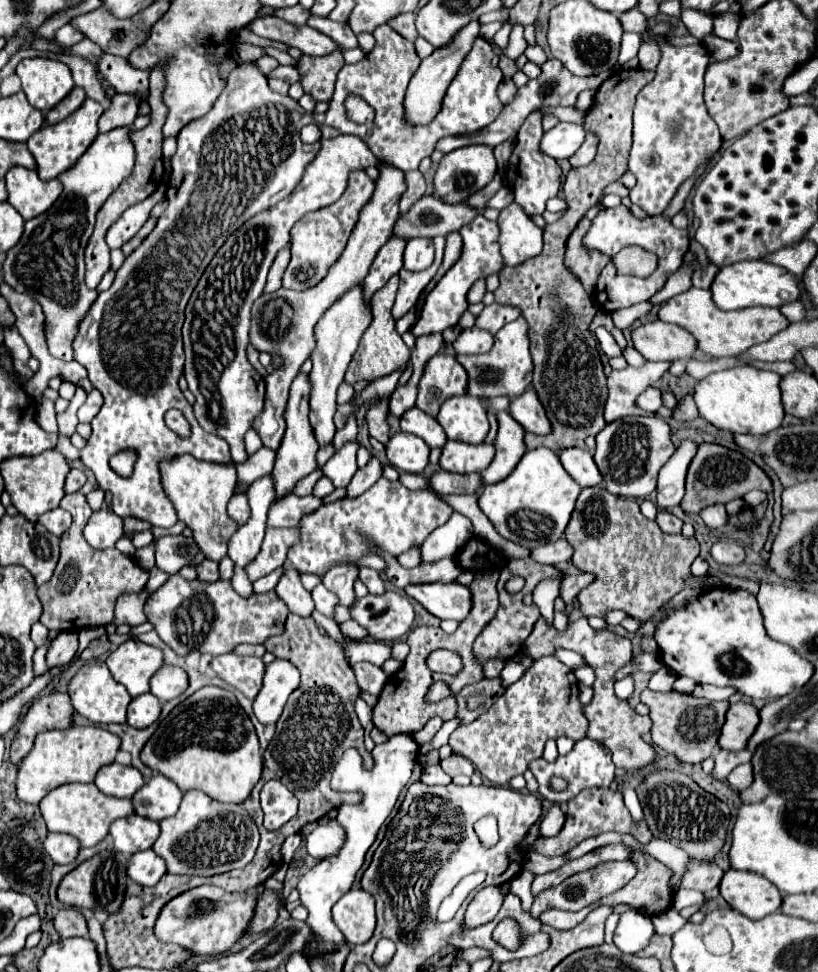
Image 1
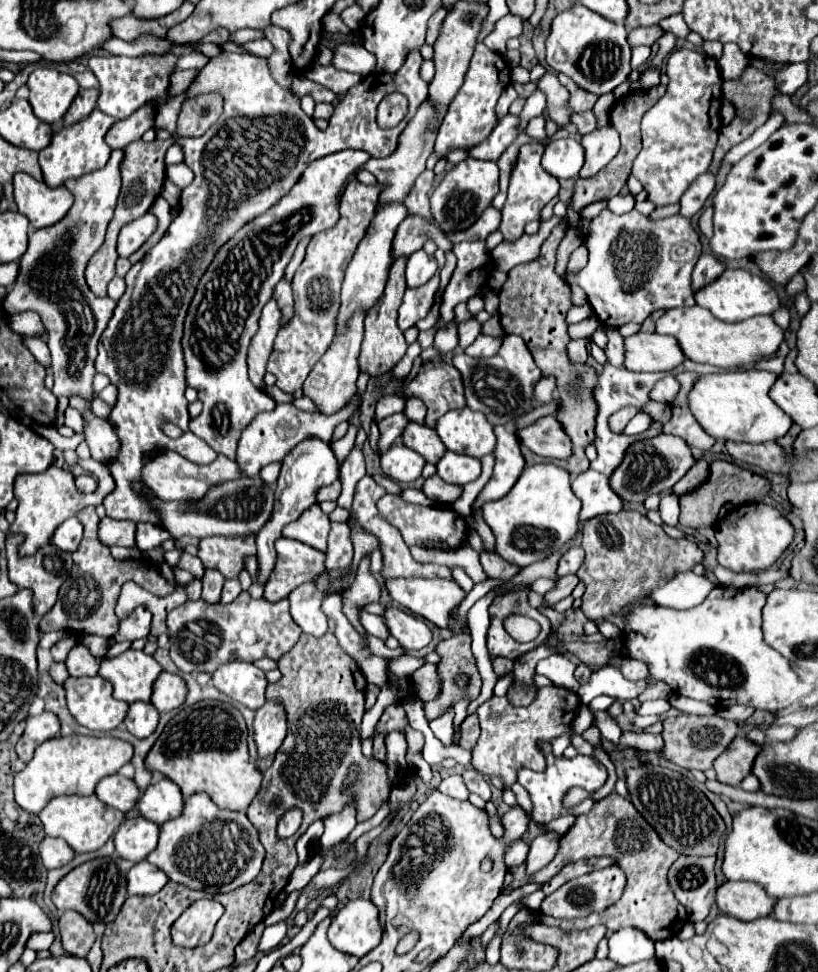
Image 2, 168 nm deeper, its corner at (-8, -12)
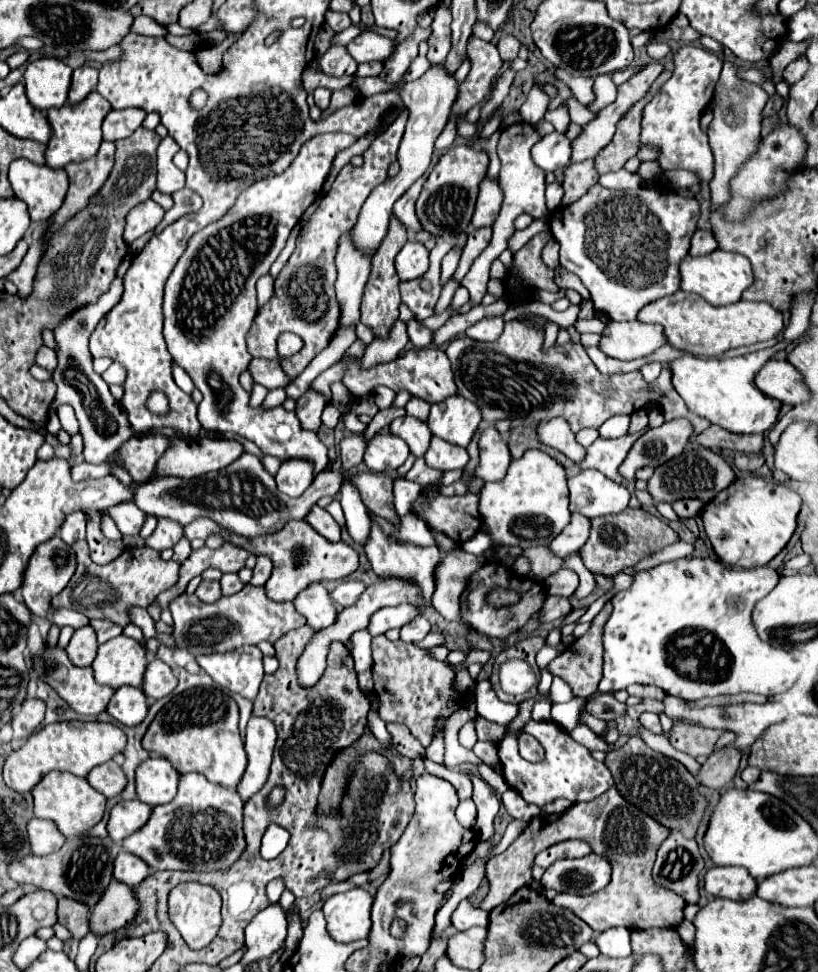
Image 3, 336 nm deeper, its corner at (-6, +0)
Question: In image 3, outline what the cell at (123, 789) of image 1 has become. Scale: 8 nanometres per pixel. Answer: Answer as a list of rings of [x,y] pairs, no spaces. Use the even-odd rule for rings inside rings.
[[[109,760],[109,762],[101,764],[101,766],[95,766],[91,770],[91,776],[87,776],[87,782],[91,782],[91,786],[95,790],[99,790],[107,798],[119,796],[127,786],[125,772],[121,772],[121,766],[115,764],[113,760]]]

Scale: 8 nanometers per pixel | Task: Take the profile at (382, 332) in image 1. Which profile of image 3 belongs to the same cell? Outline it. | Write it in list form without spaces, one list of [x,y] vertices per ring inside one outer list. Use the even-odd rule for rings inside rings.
[[[393,216],[391,224],[389,224],[389,232],[387,232],[385,240],[381,242],[381,248],[377,250],[377,254],[371,260],[371,276],[365,286],[363,304],[361,304],[361,322],[373,330],[375,338],[381,338],[381,340],[389,334],[389,328],[393,328],[395,320],[399,318],[401,298],[399,298],[399,276],[395,272],[395,256],[403,248],[405,242],[407,242],[407,230]]]

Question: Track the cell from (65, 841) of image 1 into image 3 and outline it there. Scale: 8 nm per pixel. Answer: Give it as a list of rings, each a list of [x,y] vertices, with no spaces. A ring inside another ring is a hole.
[[[33,818],[27,824],[27,832],[29,832],[31,850],[37,856],[45,856],[49,852],[57,852],[57,848],[61,848],[61,844],[65,844],[65,836],[61,836],[59,828],[53,822],[49,822],[49,820]]]

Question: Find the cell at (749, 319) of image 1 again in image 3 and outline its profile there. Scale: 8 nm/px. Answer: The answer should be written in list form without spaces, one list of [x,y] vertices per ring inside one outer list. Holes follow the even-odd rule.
[[[679,290],[673,296],[665,296],[647,304],[637,320],[641,322],[657,322],[665,328],[667,342],[683,352],[695,356],[719,356],[729,348],[757,344],[769,338],[775,338],[783,330],[783,316],[767,302],[745,302],[739,300],[737,304],[727,306],[713,306],[697,294],[689,294]]]

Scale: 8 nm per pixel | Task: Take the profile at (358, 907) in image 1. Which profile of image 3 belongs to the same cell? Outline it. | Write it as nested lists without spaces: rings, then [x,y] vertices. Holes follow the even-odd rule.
[[[363,888],[333,894],[323,902],[327,932],[337,942],[355,942],[369,936],[373,898]]]

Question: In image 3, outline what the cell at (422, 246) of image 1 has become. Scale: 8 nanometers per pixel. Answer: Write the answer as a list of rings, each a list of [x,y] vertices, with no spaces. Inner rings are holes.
[[[407,242],[395,258],[397,274],[401,280],[421,278],[429,268],[429,250],[421,242]]]

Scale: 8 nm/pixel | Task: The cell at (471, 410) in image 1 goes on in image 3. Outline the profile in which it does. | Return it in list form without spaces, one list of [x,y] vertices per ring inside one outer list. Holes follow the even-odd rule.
[[[455,394],[431,406],[427,424],[433,436],[465,448],[481,424],[481,410],[471,400]]]

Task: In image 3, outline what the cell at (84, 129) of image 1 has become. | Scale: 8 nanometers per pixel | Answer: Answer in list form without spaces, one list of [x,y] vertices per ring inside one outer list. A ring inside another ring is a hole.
[[[91,92],[83,102],[75,104],[75,106],[65,104],[63,108],[49,110],[47,118],[53,128],[53,134],[51,134],[51,140],[45,150],[45,164],[49,168],[63,168],[71,162],[83,162],[83,160],[97,156],[99,146],[103,142],[101,122],[109,110],[111,110],[111,104],[103,96],[99,96],[97,92]]]

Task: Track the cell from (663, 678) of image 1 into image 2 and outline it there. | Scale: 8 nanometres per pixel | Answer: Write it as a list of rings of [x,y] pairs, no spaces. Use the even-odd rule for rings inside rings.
[[[651,700],[651,702],[643,702],[641,708],[637,710],[637,714],[649,714],[649,716],[661,716],[669,710],[669,702],[667,700]]]

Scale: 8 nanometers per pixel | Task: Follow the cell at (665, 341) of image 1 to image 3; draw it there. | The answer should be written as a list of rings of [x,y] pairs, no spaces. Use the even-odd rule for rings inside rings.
[[[609,322],[603,332],[599,348],[617,360],[635,360],[653,354],[665,346],[665,332],[659,324],[633,322]]]

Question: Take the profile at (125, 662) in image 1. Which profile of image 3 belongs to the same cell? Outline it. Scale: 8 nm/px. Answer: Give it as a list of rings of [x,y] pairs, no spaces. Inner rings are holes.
[[[117,636],[117,638],[111,638],[109,642],[101,644],[99,652],[97,652],[97,658],[93,660],[95,680],[99,684],[107,684],[107,686],[111,686],[115,690],[121,688],[121,686],[125,686],[125,684],[129,684],[129,686],[141,686],[143,684],[145,668],[147,668],[147,660],[145,660],[143,646],[137,640],[127,638],[127,636]]]

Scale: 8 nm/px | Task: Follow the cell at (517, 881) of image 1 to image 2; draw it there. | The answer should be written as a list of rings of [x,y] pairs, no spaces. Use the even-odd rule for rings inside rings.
[[[539,888],[539,890],[531,892],[529,896],[525,896],[525,898],[523,898],[523,904],[525,904],[529,910],[539,910],[539,904],[543,902],[543,898],[545,898],[545,894],[543,894],[543,890]]]

